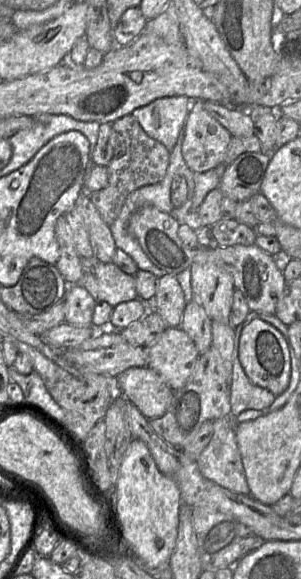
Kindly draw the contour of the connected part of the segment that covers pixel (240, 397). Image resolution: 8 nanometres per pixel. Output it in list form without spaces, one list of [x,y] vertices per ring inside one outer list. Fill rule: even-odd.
[[[244,326],[235,327],[233,348],[233,372],[229,386],[231,414],[237,417],[245,410],[262,410],[268,408],[276,399],[271,391],[253,384],[247,377],[239,360],[237,342]]]

